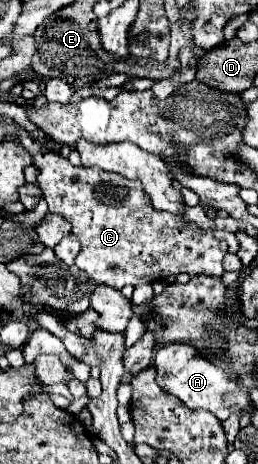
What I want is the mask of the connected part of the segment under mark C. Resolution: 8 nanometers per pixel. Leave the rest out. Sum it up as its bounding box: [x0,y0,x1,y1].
[19,129,227,289]

